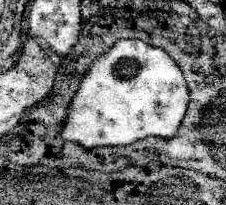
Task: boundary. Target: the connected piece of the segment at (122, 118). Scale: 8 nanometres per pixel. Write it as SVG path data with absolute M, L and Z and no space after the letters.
M121 40L91 64L69 104L61 138L83 148L127 146L147 136L171 138L179 130L187 104L187 82L167 52L143 40Z

